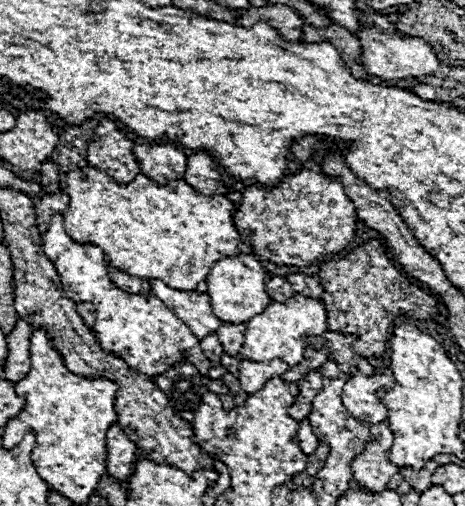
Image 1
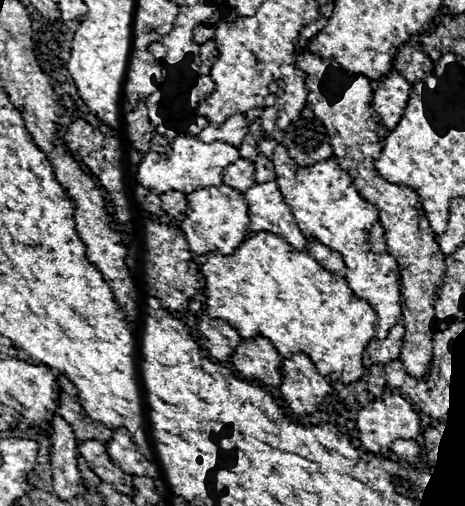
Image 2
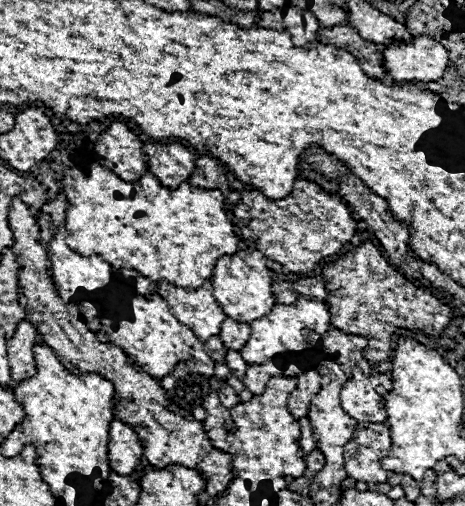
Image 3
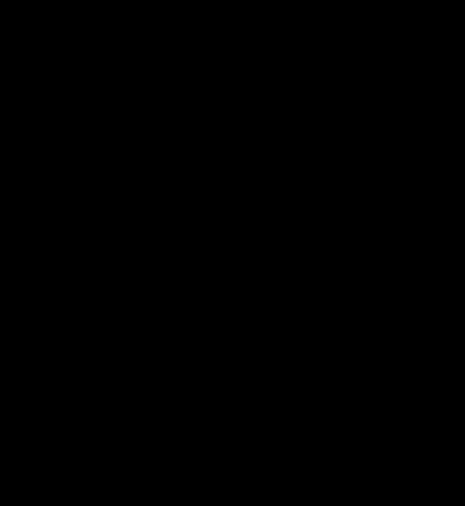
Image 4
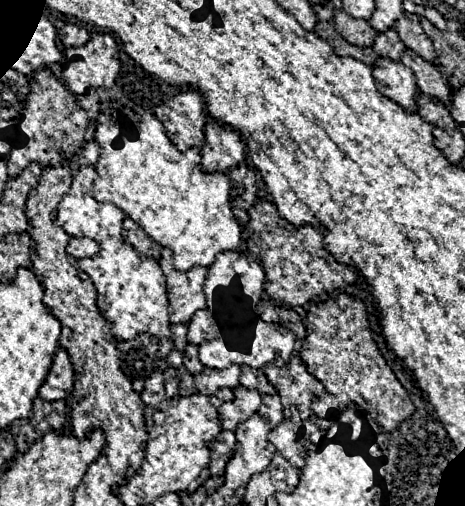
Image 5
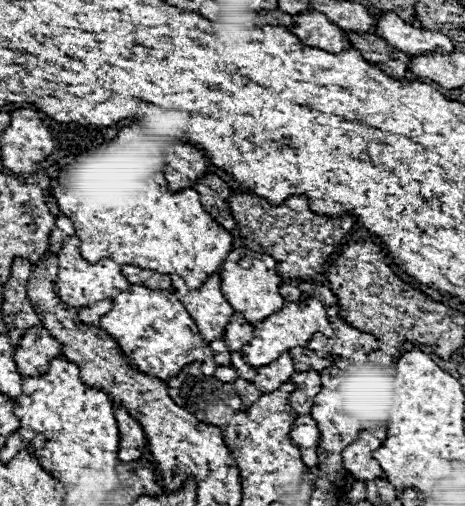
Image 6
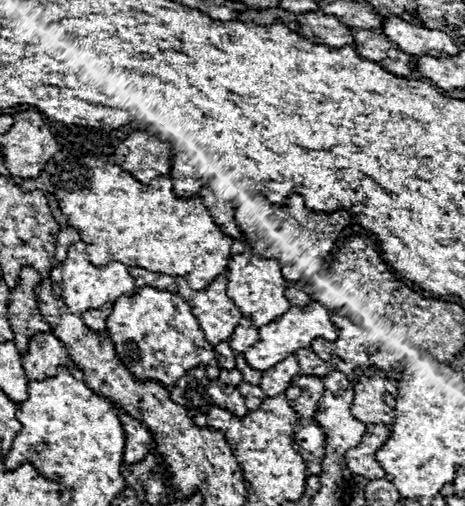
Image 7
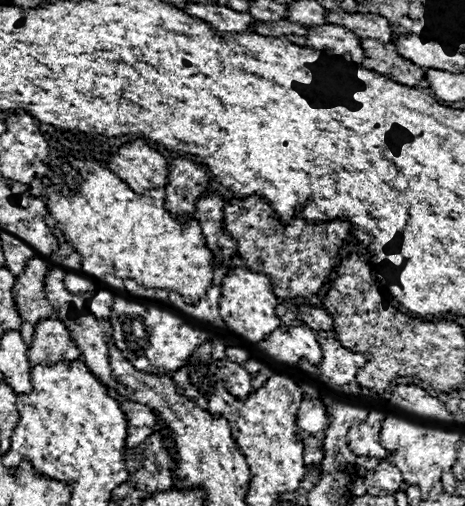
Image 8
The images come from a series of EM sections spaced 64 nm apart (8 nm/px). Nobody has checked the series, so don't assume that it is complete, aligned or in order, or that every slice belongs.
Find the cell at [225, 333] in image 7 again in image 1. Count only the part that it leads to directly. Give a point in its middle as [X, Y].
[194, 307]

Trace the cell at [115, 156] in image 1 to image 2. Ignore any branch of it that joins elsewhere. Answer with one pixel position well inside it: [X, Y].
[303, 388]

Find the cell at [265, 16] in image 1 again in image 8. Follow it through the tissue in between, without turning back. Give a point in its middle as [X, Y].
[337, 42]

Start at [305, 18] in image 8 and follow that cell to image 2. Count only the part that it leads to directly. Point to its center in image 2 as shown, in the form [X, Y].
[144, 489]

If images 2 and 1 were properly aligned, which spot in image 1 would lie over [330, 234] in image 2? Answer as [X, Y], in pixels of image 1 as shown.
[134, 305]

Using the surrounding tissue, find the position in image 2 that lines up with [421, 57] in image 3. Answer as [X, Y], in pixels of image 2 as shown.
[8, 381]

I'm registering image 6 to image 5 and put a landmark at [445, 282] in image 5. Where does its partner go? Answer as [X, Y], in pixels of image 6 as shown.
[437, 190]

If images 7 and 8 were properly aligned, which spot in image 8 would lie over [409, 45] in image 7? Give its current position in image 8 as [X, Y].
[409, 55]

